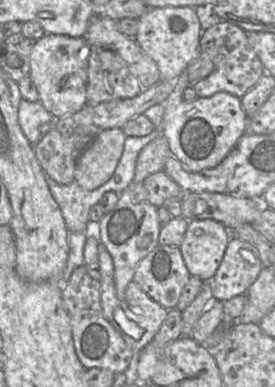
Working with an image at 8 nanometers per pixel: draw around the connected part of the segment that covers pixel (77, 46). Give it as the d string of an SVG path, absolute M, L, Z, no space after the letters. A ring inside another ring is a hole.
M45 34L38 39L30 59L30 77L35 84L39 101L55 118L63 118L81 110L87 103L88 58L90 45L85 37L70 37L63 34Z

